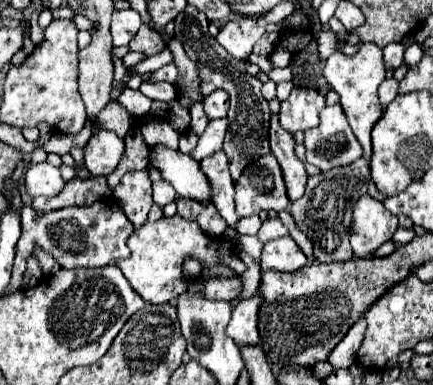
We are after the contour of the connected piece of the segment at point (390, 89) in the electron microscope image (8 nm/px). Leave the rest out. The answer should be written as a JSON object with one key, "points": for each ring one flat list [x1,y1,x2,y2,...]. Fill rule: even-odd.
{"points":[[386,78,378,88,378,96,382,108,386,108,398,94,398,82,394,78]]}

